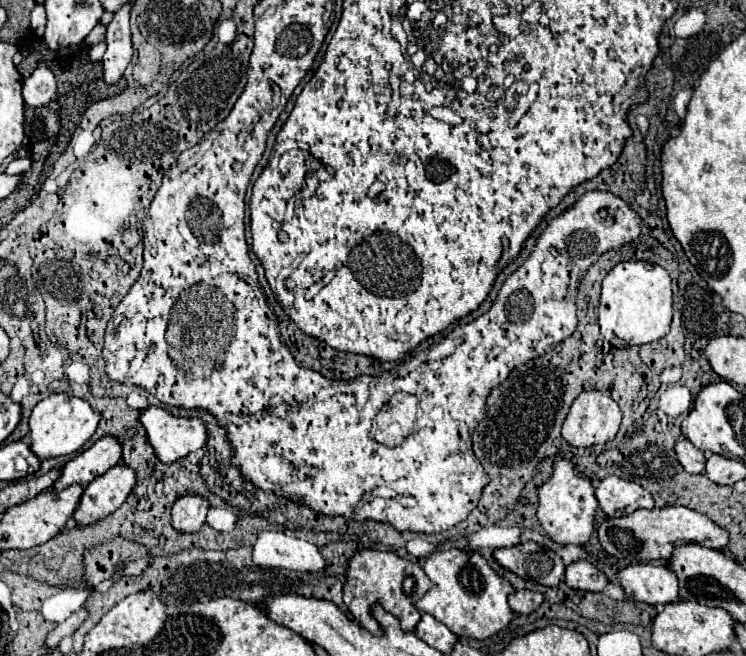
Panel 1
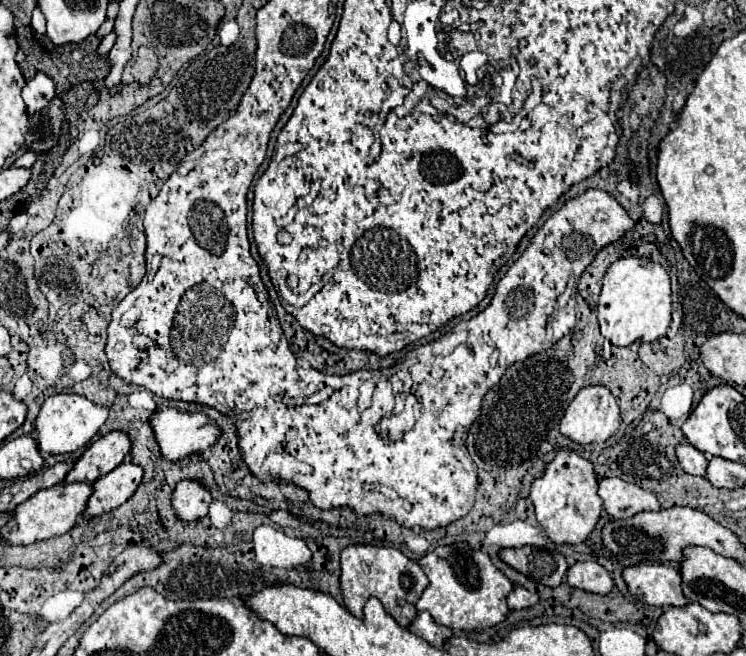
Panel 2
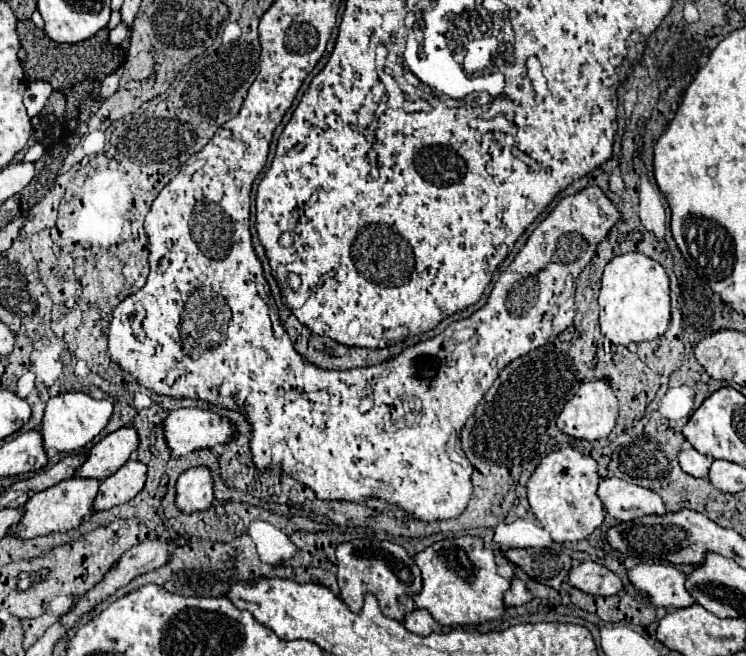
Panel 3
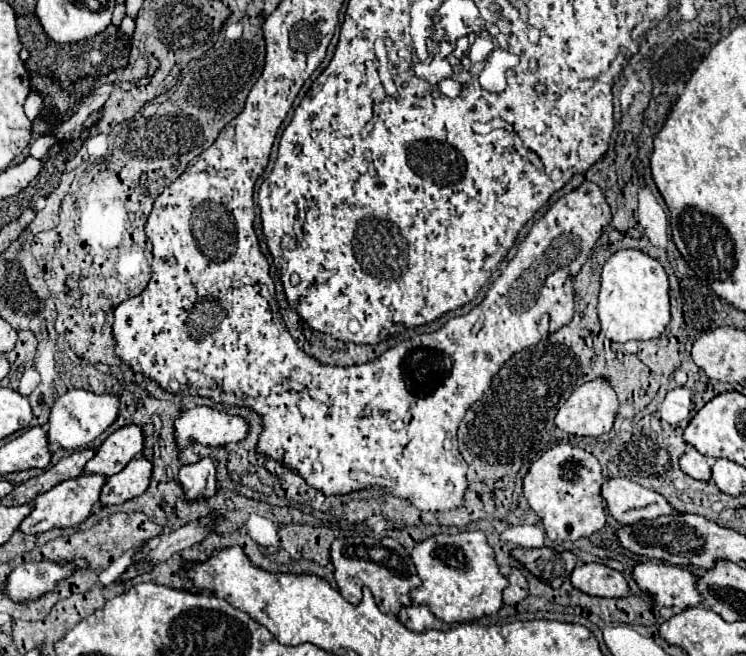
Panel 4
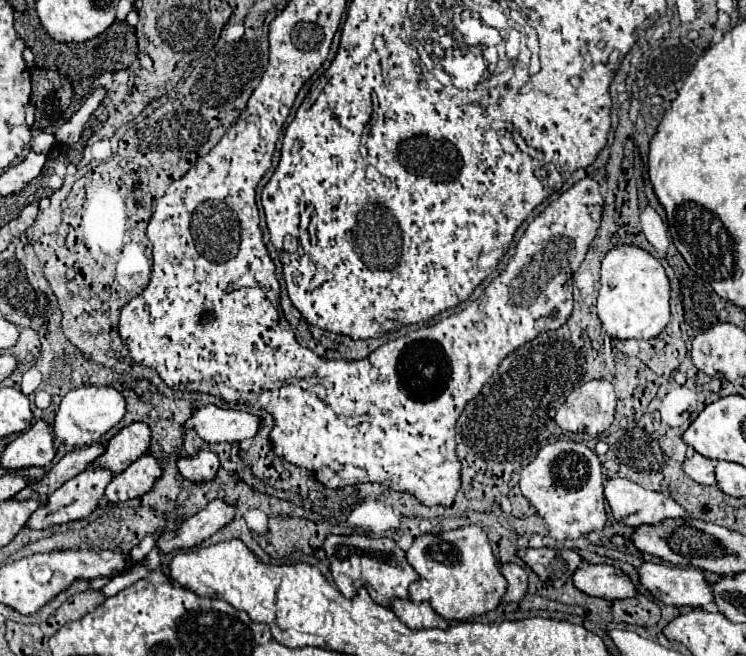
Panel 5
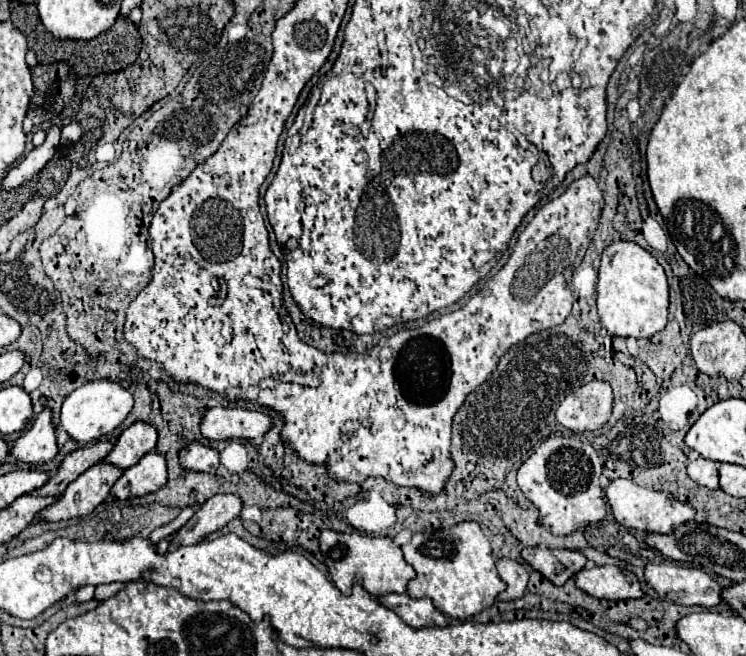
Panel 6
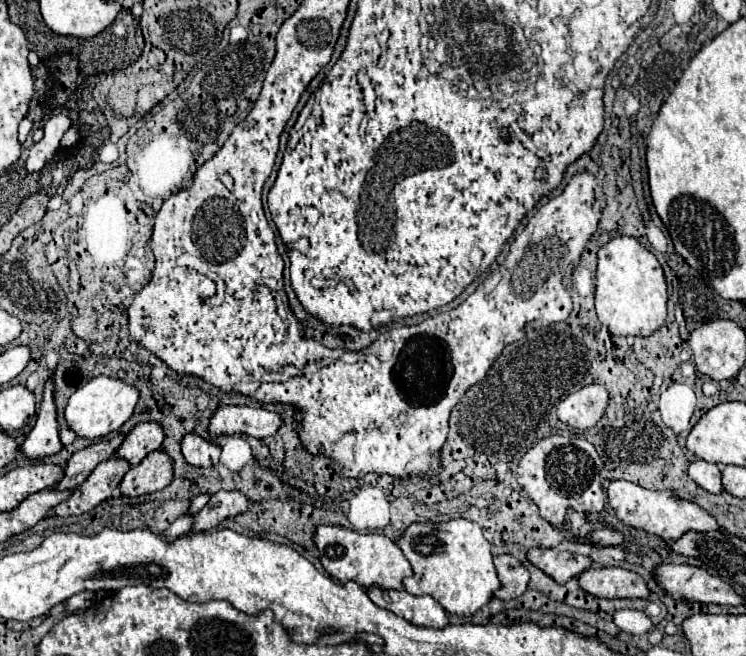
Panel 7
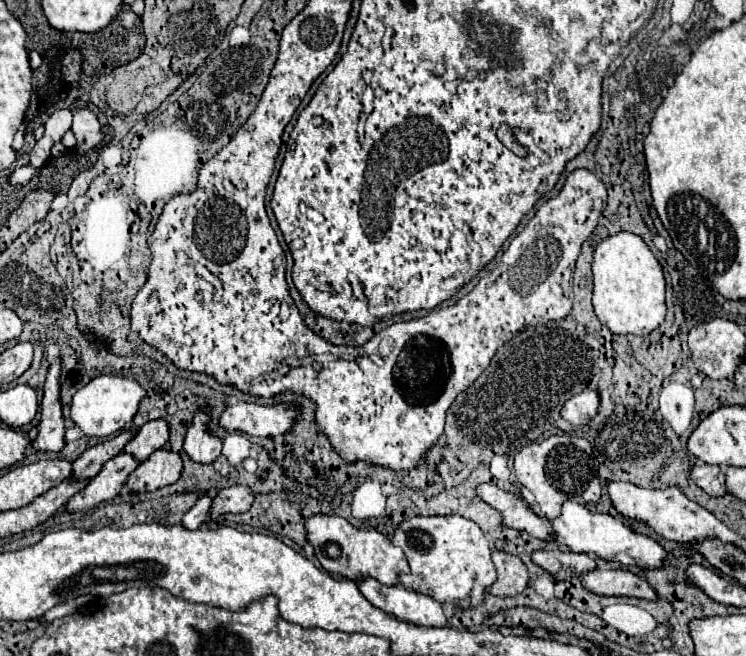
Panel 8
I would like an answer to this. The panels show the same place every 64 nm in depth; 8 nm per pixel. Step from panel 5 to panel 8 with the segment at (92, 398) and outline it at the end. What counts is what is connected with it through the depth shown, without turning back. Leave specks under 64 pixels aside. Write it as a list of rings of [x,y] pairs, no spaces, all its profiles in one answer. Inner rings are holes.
[[[96,376],[74,394],[70,404],[70,418],[86,436],[106,438],[120,432],[134,418],[144,396],[146,390],[136,380],[122,376]]]

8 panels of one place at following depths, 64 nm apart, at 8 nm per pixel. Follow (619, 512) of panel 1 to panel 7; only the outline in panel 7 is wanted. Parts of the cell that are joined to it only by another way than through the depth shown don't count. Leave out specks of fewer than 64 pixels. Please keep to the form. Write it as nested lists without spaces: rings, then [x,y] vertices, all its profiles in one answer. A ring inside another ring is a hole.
[[[614,480],[614,482],[610,482],[606,492],[608,492],[608,504],[612,506],[618,520],[622,520],[624,524],[628,524],[632,528],[640,528],[650,534],[656,534],[664,540],[676,540],[688,530],[696,530],[696,532],[722,530],[718,526],[718,522],[706,510],[702,510],[694,502],[678,498],[670,490],[662,490],[662,492],[660,490],[646,490],[646,488],[642,488],[634,482],[628,482],[628,480]]]

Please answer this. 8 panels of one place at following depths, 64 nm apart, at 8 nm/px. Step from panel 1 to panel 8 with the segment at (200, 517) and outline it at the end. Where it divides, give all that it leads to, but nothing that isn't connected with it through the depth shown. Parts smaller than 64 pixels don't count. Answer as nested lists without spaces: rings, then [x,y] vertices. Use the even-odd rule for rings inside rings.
[[[198,410],[184,438],[184,452],[190,456],[192,462],[198,464],[212,464],[222,450],[222,440],[206,430],[208,420],[210,416],[204,410]]]

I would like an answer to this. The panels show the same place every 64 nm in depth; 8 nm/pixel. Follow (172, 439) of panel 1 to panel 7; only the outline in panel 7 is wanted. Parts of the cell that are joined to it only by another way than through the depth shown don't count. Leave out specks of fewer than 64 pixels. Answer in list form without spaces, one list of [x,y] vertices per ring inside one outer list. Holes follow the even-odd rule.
[[[218,406],[210,418],[208,434],[244,434],[252,438],[268,438],[272,436],[282,424],[280,414],[270,412],[266,408],[254,406]]]

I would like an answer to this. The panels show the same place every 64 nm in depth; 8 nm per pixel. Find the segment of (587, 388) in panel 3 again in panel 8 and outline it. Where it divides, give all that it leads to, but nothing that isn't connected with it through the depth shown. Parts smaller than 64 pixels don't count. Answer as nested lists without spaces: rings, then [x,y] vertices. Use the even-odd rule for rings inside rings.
[[[584,390],[572,396],[560,408],[560,416],[572,422],[574,426],[584,426],[598,414],[598,408],[600,408],[600,394],[596,390]]]

